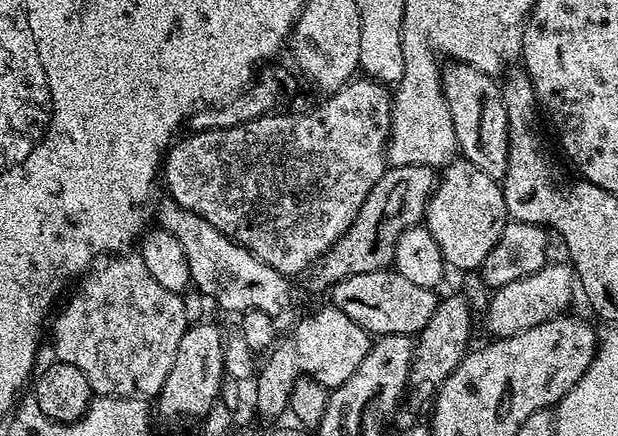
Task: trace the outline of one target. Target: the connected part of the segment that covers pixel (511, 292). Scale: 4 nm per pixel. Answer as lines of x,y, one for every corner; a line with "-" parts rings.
548,262
543,265
541,270
537,270
533,274
523,276
520,280
509,282
505,286
494,289
490,293
491,301
487,304
487,328
495,338
504,336
512,336
521,330
529,330
533,326
537,326
546,320
553,320
557,316
564,315
568,311
567,308
571,304
571,284
573,288
573,269
570,263
562,262
563,264
554,264

